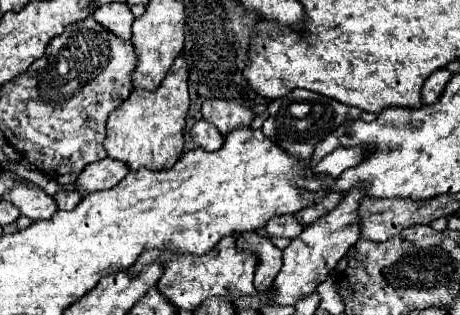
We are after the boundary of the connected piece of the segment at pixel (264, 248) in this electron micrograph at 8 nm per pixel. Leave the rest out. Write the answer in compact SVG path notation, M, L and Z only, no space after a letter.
M256 232L244 234L238 240L238 248L240 250L250 248L258 256L260 264L256 268L254 286L256 286L258 292L264 292L268 296L268 292L272 292L274 278L276 278L276 274L282 268L282 250L278 250L268 238L264 238L264 236L256 234Z

